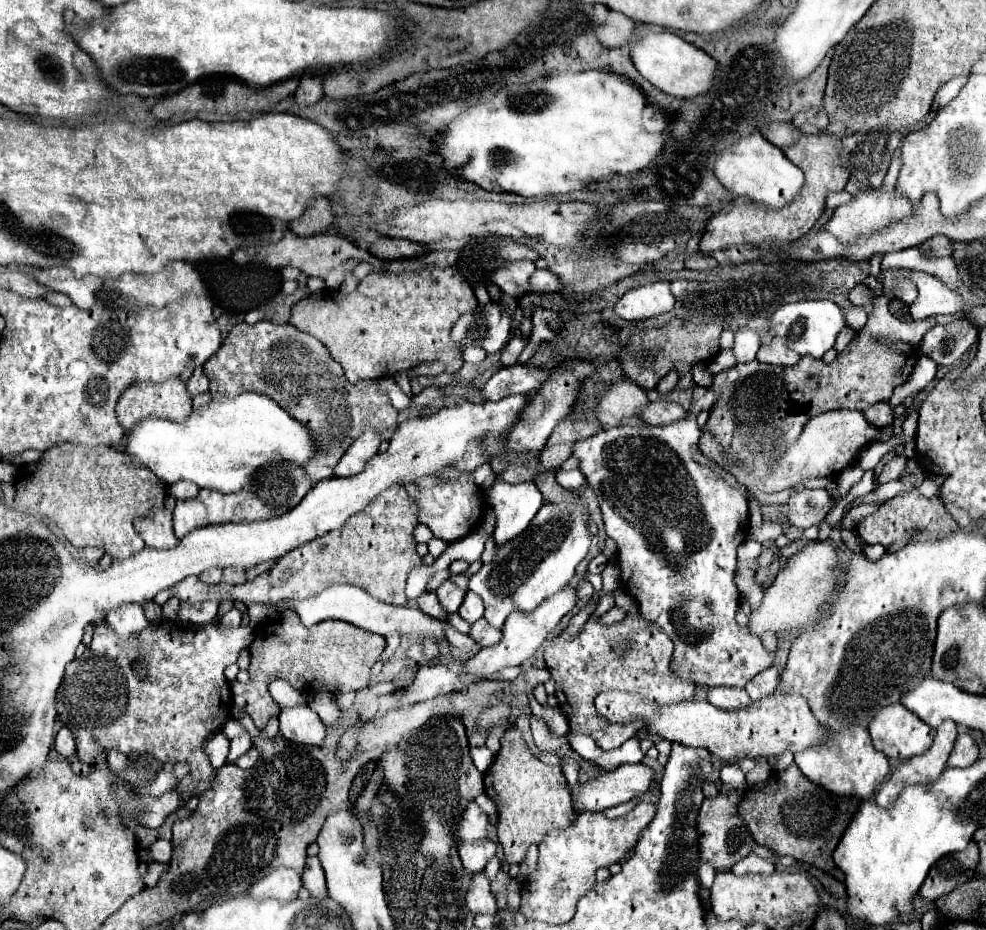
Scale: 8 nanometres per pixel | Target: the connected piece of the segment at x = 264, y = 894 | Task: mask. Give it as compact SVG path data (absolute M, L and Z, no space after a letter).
M276 868L266 878L252 884L248 888L248 896L256 898L256 900L276 898L282 902L290 902L298 896L300 888L302 888L302 880L300 880L298 872L294 872L290 868Z

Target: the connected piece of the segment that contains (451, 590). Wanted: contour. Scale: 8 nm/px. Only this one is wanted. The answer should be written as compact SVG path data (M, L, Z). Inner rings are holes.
M446 580L438 590L436 590L436 596L438 596L438 602L440 606L446 610L446 612L458 612L462 600L464 600L464 590L460 590L456 584L452 584L450 580Z

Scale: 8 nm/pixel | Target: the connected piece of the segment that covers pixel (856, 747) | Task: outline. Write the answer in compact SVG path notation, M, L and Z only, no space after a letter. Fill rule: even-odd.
M852 726L852 730L842 732L828 730L828 738L820 746L812 746L794 754L794 762L814 784L836 796L856 796L860 800L870 800L890 770L888 758L874 750L868 738L868 730L862 726Z

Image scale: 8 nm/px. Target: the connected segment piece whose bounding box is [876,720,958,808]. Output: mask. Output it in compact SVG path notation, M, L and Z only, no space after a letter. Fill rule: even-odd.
M952 720L942 722L936 728L936 738L932 746L924 754L902 762L880 786L880 790L876 792L876 804L880 804L882 808L890 808L906 786L936 782L946 768L946 760L952 752L956 736L958 736L956 724Z

